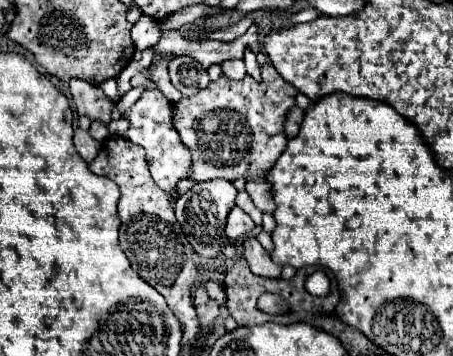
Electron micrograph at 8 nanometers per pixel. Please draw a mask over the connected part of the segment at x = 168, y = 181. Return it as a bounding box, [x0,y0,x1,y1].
[121,91,191,199]

